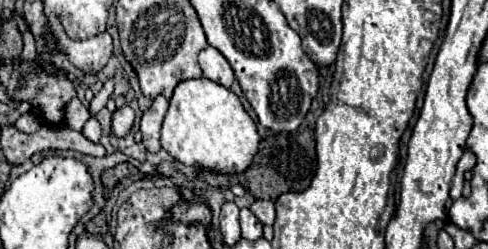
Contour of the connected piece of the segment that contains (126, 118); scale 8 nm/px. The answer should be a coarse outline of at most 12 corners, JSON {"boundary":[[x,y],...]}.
{"boundary":[[131,106],[113,112],[113,134],[127,136],[133,126]]}

